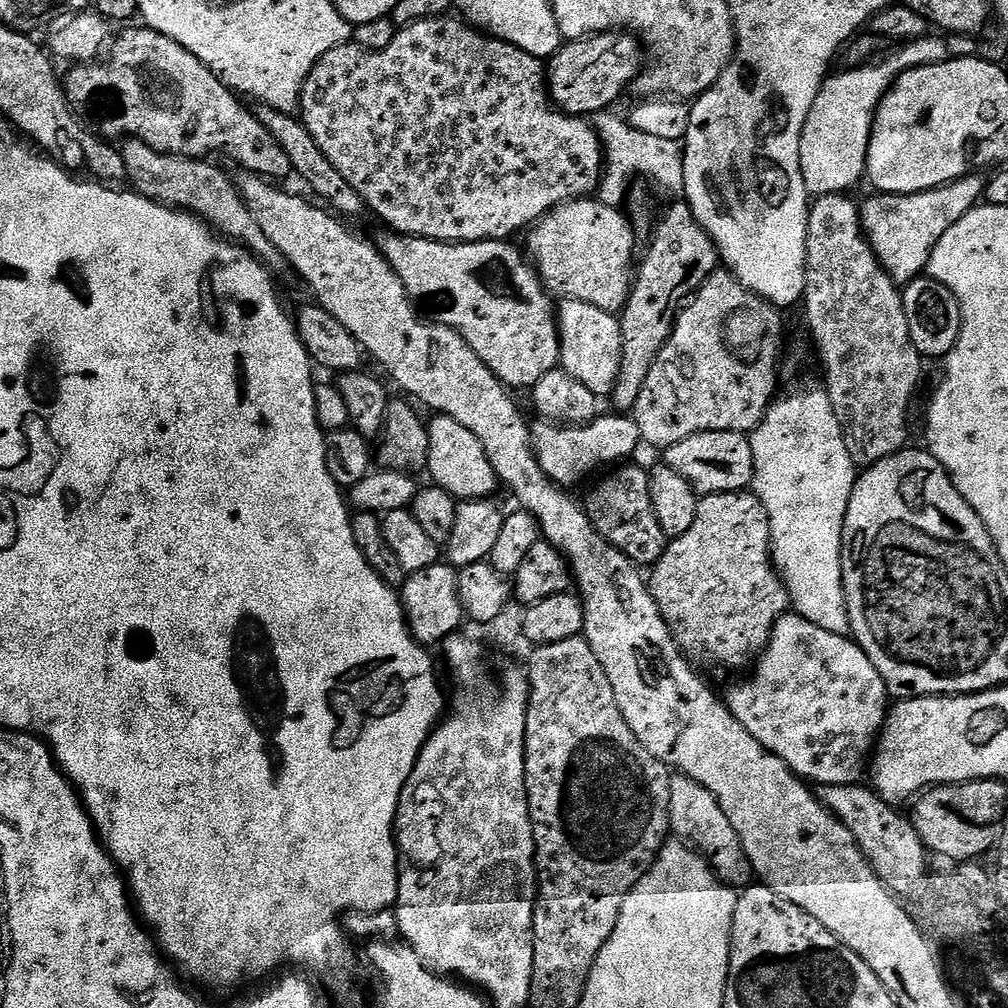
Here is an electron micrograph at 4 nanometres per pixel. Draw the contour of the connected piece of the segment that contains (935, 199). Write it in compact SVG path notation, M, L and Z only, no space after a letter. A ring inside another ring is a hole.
M973 174L925 192L911 192L901 196L895 192L872 194L865 204L859 205L864 237L894 283L903 286L925 275L930 254L934 254L934 246L938 246L942 234L946 234L946 230L950 230L958 218L981 203L985 183L983 175Z

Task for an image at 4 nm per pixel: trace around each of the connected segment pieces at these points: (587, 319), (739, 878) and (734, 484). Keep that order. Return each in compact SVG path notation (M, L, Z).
M561 299L558 304L558 327L560 330L560 367L570 374L570 378L578 378L586 390L590 390L597 398L611 397L614 382L618 378L618 366L622 362L622 334L619 319L606 310L598 310L590 302Z
M673 775L670 779L670 818L668 819L671 833L681 841L692 845L698 852L706 855L713 871L726 884L737 890L749 887L754 880L752 864L742 849L741 839L734 831L734 826L723 813L714 794L706 790L694 778Z
M699 432L690 438L682 438L682 442L674 442L674 446L663 449L662 460L670 466L670 470L682 474L682 478L686 478L701 497L743 491L751 485L753 478L751 439L741 432Z

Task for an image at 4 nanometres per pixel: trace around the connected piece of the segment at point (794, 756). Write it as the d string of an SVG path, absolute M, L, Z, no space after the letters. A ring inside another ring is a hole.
M785 614L772 627L772 636L768 639L768 647L760 653L751 672L752 677L749 680L744 680L741 684L736 684L729 690L728 696L726 695L726 703L729 710L734 714L734 718L738 718L738 722L742 722L745 730L766 751L774 753L778 758L782 758L782 762L786 762L797 776L816 786L859 784L865 779L866 769L870 764L870 757L873 755L878 743L878 737L883 729L884 722L888 719L890 697L888 695L888 686L882 682L882 674L878 674L878 670L874 670L874 662L870 658L866 658L866 654L857 646L855 640L848 636L830 634L830 630L822 630L822 626L814 626L814 622L806 622L806 618L801 616Z

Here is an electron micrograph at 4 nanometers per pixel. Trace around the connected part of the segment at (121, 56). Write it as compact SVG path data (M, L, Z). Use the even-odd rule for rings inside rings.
M132 26L125 27L125 32L122 33L117 40L115 37L114 43L107 53L107 56L109 55L108 64L100 64L101 62L80 62L73 67L76 69L69 74L68 80L66 76L66 95L72 111L75 112L77 116L87 121L93 129L98 130L101 137L107 138L112 142L116 142L116 139L119 141L121 138L141 140L142 142L146 142L146 146L150 146L154 150L165 152L171 156L184 156L188 160L199 160L201 158L211 157L211 152L225 152L234 163L240 164L236 166L239 166L243 171L254 172L257 176L269 182L284 182L280 180L284 180L287 176L291 177L293 175L293 170L290 166L290 158L286 158L286 150L282 150L282 146L278 146L278 142L274 142L274 134L270 134L270 130L266 130L266 126L262 126L262 122L258 122L255 111L249 110L249 112L247 112L247 110L240 105L241 97L221 82L201 60L194 58L194 54L190 54L190 50L178 46L178 42L174 42L172 38L166 38L166 34L155 32L153 28L147 26L139 26L140 28L130 27Z

